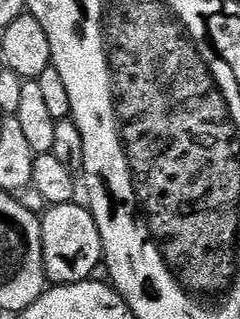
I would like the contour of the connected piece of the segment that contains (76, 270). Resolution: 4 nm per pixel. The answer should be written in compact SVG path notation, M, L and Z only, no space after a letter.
M73 201L60 206L48 206L41 215L43 267L48 283L56 286L88 281L93 268L97 268L104 261L101 232L97 228L95 217L86 205L79 205L78 201Z

